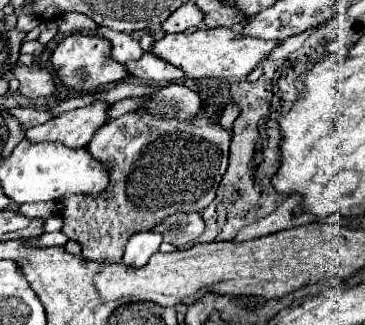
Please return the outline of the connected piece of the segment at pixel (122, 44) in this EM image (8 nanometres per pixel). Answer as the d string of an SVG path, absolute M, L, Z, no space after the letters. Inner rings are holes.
M99 25L97 33L103 35L103 37L107 37L107 39L111 41L111 45L113 45L111 55L113 55L113 59L119 61L119 63L127 63L129 59L139 59L141 53L143 53L139 41L133 39L131 35L127 35L127 33L117 33L117 31L109 33L107 27L103 27L103 25ZM109 35L113 35L113 37L109 37Z

